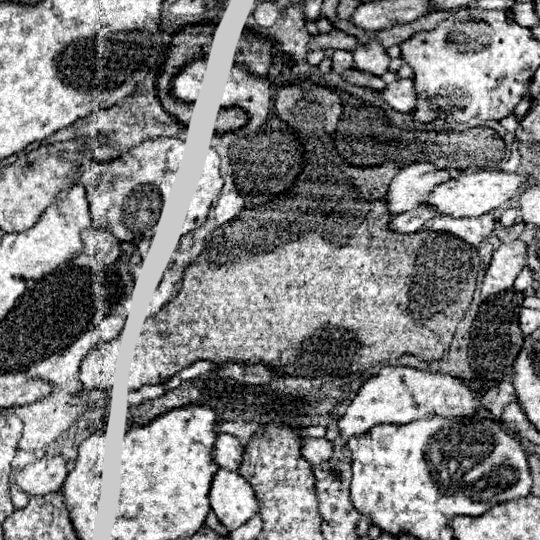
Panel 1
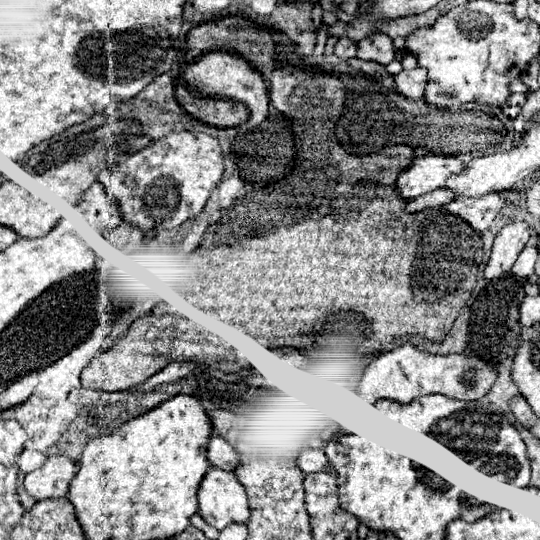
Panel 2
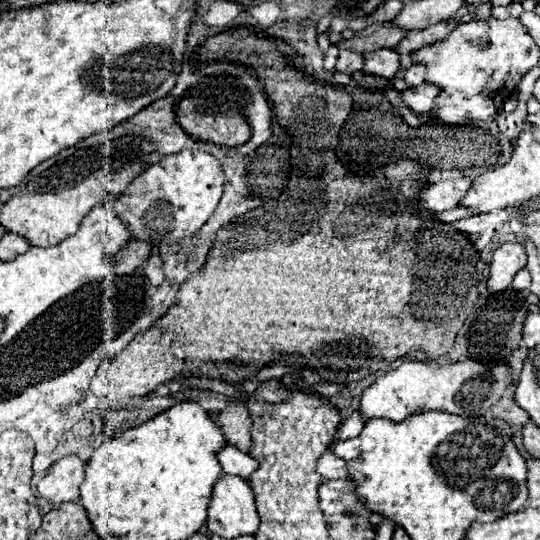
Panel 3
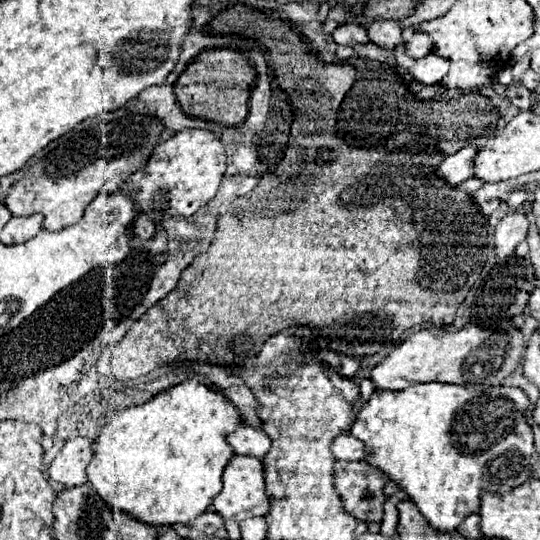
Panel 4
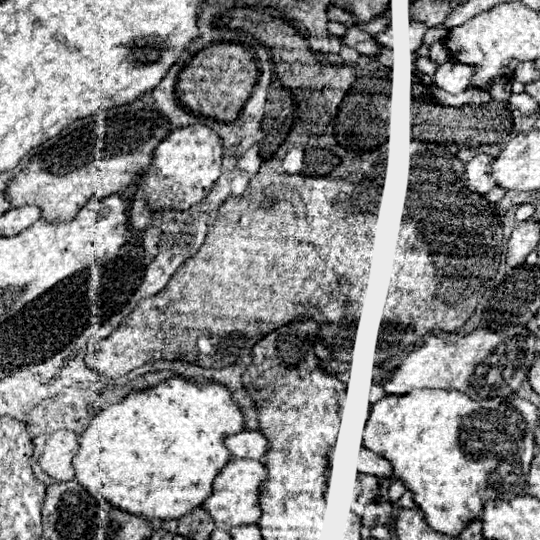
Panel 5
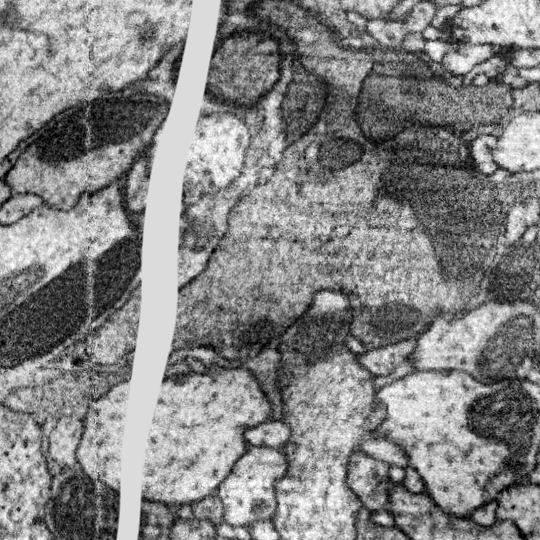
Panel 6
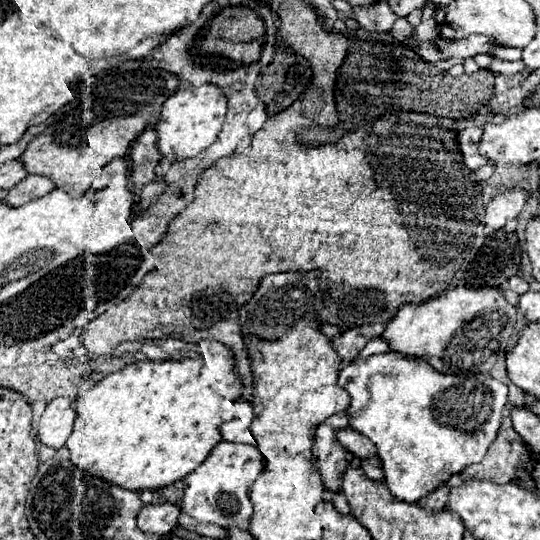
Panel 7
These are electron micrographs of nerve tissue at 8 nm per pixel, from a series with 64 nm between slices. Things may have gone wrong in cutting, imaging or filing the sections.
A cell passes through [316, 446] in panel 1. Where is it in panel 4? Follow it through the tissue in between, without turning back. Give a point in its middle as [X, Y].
[344, 449]

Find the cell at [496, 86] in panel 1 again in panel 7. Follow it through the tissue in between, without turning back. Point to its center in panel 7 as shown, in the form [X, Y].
[497, 9]

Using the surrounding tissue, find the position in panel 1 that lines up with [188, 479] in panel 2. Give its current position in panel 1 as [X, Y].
[203, 477]

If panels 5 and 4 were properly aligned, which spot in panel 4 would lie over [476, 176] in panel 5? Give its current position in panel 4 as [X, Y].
[466, 163]

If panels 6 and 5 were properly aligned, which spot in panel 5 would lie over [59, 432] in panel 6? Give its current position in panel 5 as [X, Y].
[58, 441]

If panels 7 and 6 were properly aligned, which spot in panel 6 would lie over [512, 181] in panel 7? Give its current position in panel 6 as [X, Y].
[535, 182]

